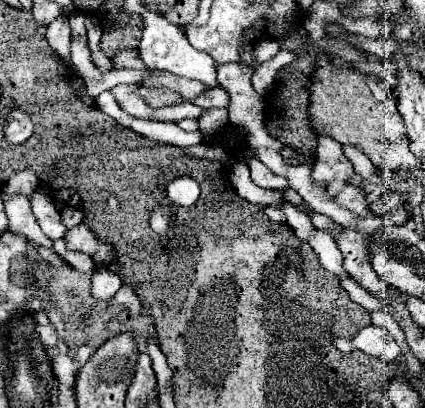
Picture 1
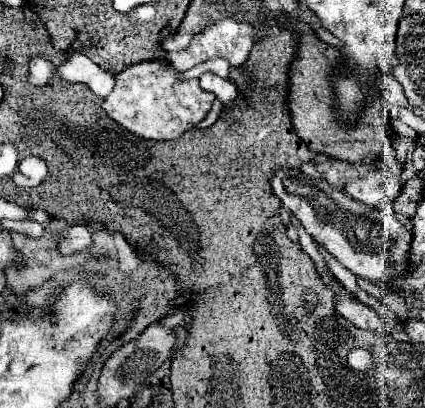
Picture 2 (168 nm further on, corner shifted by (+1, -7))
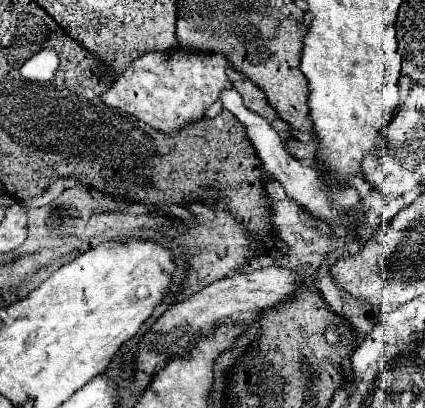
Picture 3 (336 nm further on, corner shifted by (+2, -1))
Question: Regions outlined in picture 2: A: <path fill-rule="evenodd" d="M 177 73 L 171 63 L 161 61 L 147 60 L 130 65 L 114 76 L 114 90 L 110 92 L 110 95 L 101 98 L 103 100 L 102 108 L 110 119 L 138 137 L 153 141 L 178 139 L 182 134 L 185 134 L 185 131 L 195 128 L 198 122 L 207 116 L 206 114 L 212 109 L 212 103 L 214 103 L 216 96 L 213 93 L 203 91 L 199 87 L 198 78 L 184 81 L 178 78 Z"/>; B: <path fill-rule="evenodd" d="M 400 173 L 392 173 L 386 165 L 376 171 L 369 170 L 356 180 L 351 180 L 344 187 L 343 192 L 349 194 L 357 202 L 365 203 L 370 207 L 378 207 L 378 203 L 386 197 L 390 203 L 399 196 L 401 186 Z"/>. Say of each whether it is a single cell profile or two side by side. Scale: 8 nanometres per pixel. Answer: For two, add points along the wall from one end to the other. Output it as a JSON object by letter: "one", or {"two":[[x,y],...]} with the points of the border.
{"A":"one","B":"one"}

